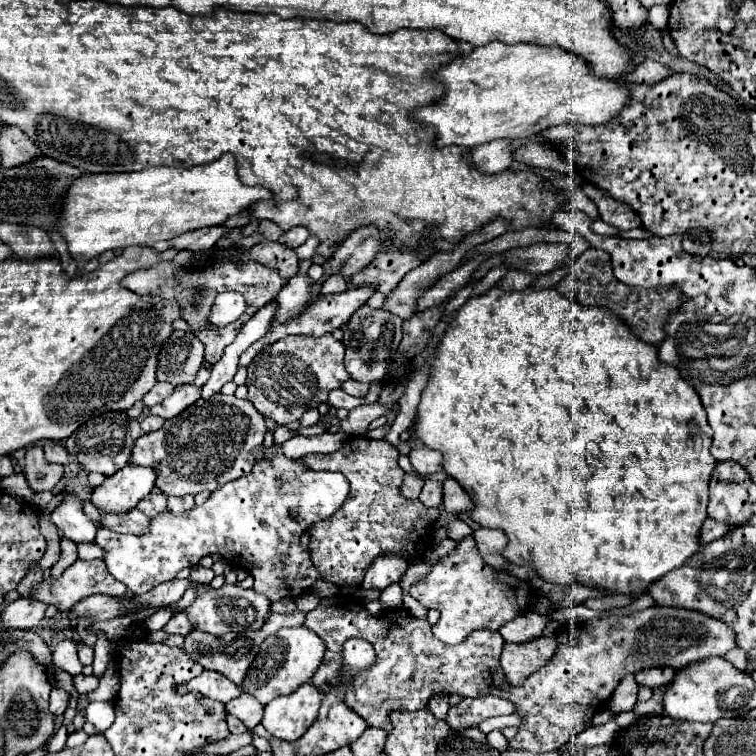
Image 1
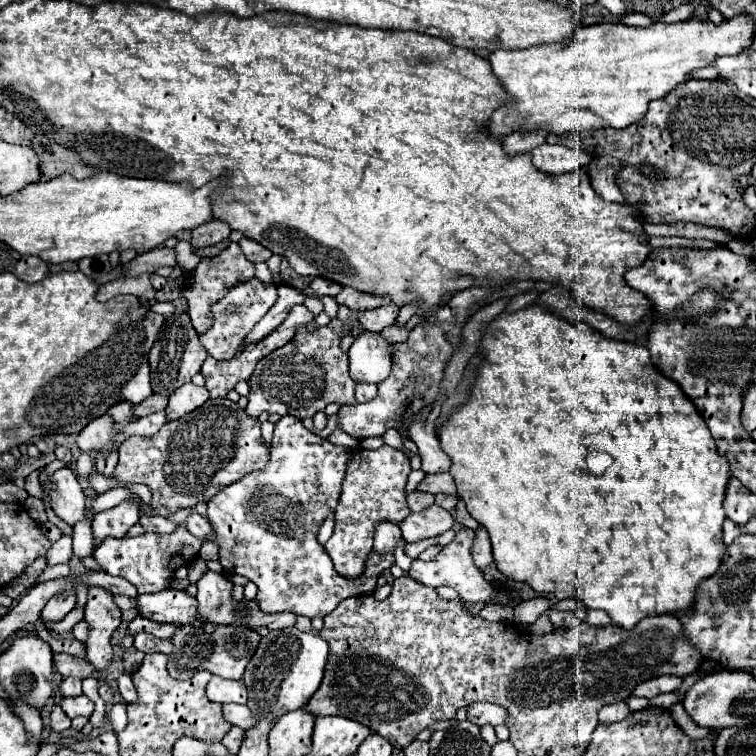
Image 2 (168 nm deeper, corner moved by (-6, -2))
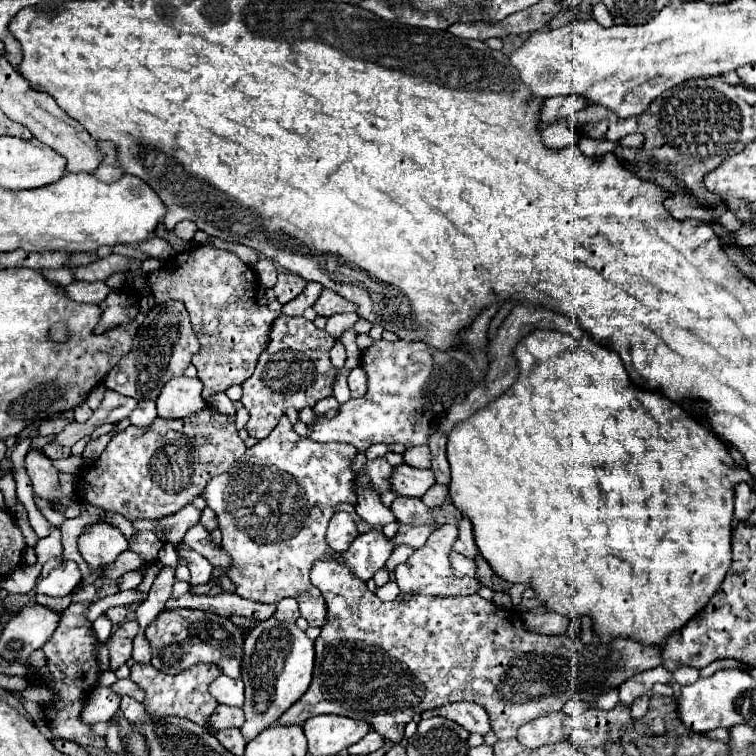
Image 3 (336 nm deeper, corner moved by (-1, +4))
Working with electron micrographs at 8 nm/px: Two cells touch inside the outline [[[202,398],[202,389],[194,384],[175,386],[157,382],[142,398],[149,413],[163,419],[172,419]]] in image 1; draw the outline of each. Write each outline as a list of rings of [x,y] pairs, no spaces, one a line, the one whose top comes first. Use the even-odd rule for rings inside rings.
[[[157,382],[142,398],[145,408],[149,408],[152,405],[156,405],[156,403],[164,401],[166,397],[169,397],[169,395],[173,393],[174,388],[176,388],[176,386],[170,383]]]
[[[197,385],[176,386],[169,397],[156,403],[156,405],[152,405],[148,410],[152,415],[157,415],[163,419],[172,419],[172,417],[176,417],[177,414],[196,403],[200,398],[202,398],[202,389]]]

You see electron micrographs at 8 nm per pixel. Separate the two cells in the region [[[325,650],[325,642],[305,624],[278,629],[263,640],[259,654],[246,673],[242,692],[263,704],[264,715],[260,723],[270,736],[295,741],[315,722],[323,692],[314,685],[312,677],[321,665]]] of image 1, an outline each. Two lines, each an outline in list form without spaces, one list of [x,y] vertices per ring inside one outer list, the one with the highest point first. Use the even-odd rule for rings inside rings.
[[[305,624],[278,629],[277,633],[268,635],[259,649],[259,654],[246,673],[242,692],[250,694],[263,706],[280,697],[294,693],[297,687],[312,680],[325,655],[325,642]]]
[[[313,680],[306,681],[294,693],[276,697],[265,705],[260,723],[277,740],[295,741],[315,722],[322,694]]]

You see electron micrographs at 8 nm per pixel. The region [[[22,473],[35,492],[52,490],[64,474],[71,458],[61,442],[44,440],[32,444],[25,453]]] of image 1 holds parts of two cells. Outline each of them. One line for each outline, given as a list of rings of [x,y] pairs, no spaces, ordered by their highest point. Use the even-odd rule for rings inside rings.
[[[44,440],[41,444],[44,450],[44,457],[50,463],[62,464],[63,466],[67,466],[70,463],[71,458],[64,448],[63,443]]]
[[[41,443],[32,444],[25,453],[25,464],[22,473],[29,488],[35,492],[52,490],[64,474],[62,464],[50,463],[44,457]]]

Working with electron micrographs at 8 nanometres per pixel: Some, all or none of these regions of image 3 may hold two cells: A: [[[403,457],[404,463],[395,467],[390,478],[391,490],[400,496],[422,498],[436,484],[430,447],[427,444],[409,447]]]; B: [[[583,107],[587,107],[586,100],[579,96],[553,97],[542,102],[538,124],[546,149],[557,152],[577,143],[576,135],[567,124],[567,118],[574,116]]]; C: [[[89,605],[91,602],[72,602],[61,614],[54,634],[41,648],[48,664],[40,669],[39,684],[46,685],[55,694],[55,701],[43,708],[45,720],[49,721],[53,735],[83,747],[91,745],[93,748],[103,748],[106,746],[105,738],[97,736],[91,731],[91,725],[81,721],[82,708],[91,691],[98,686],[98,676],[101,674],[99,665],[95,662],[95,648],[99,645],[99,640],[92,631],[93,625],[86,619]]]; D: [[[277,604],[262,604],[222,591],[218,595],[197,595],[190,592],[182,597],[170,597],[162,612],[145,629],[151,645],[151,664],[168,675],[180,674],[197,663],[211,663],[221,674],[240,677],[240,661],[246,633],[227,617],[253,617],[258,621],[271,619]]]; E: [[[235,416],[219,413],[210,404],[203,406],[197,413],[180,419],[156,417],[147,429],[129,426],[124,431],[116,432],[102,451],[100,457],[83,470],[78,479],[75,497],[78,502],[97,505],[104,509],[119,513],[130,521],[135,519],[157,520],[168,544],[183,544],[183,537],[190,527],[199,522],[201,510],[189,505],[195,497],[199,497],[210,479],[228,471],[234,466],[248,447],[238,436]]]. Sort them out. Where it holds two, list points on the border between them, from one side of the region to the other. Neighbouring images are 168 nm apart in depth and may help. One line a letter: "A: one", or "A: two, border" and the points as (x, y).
A: two, border (404, 463), (418, 468), (430, 469)
B: two, border (566, 120), (564, 118), (558, 119), (554, 123), (540, 129)
C: one
D: two, border (162, 612), (173, 611), (177, 608), (192, 608), (214, 612), (226, 617)
E: two, border (188, 504), (175, 512), (156, 519)

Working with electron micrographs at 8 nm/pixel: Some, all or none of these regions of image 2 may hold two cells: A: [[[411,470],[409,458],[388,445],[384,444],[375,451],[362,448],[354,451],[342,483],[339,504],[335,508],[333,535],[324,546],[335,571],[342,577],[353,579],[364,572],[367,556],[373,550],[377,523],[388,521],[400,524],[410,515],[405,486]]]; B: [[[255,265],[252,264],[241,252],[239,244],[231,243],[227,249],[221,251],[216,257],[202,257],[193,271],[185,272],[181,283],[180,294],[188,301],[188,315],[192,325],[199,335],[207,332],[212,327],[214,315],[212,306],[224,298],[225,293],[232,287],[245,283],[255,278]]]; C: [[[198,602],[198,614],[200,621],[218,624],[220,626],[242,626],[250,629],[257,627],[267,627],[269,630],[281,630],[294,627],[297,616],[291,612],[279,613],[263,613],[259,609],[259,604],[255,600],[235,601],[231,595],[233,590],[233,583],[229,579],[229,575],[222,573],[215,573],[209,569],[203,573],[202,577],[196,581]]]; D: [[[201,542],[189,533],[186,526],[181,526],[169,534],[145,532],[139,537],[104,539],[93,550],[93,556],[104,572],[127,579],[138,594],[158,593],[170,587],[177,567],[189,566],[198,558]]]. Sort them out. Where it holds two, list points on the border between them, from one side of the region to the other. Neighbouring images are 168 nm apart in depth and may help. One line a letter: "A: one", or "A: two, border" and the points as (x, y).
A: one
B: one
C: one
D: one

